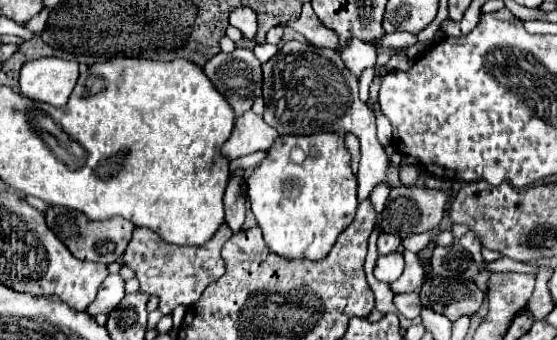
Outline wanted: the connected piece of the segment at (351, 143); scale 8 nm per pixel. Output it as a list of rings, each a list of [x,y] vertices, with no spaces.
[[[345,134],[345,146],[353,156],[351,164],[353,164],[353,170],[357,172],[357,166],[359,166],[359,140],[353,134]]]

